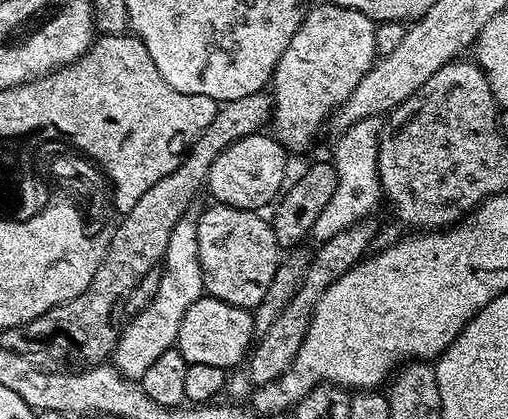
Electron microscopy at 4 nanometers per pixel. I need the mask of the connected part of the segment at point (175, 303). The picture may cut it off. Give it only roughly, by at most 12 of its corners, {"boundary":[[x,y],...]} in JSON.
{"boundary":[[198,213],[173,227],[154,299],[123,324],[112,364],[141,382],[205,294]]}

